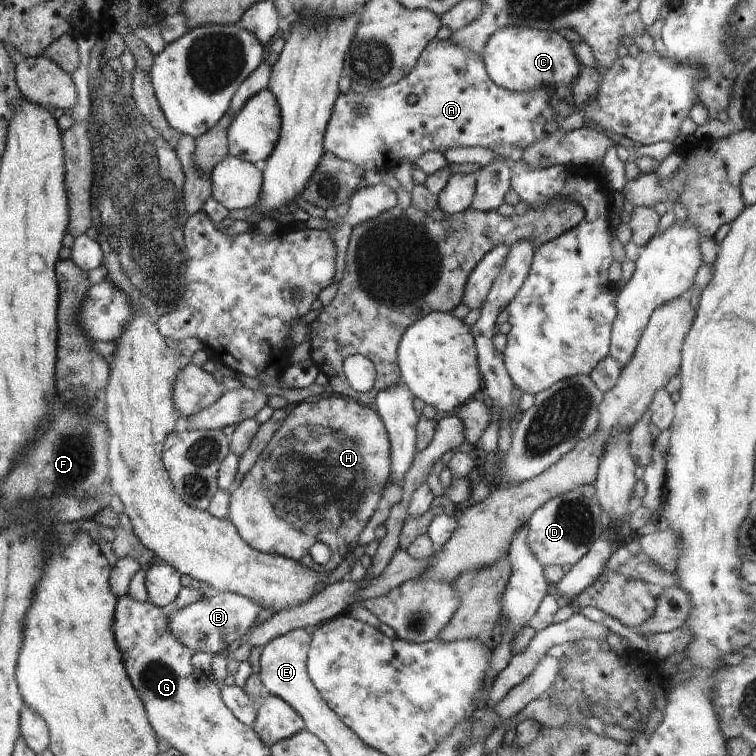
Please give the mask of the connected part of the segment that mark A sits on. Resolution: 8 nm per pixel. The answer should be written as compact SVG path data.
M431 40L422 50L410 74L396 84L372 89L365 95L352 90L348 94L340 93L327 124L324 150L342 160L353 162L363 171L382 172L394 168L403 162L403 158L415 162L424 153L438 151L443 154L446 149L455 146L492 149L494 145L502 143L513 144L524 150L559 128L554 109L549 104L553 91L544 86L523 97L512 95L492 82L481 55L467 51L451 40Z

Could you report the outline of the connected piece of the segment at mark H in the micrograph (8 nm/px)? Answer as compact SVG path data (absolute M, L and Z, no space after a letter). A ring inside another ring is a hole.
M332 394L329 398L322 398L317 402L303 400L300 403L292 405L288 416L284 419L282 426L274 433L272 440L266 448L259 454L258 460L254 466L245 474L245 477L238 483L238 486L229 494L229 516L230 522L236 527L238 534L244 539L249 547L270 553L280 555L295 561L303 561L304 564L317 573L331 572L342 562L345 555L354 551L358 546L358 536L370 517L376 512L383 501L381 499L383 490L391 478L391 444L389 436L385 429L385 424L376 412L374 407L356 403L348 397ZM316 542L323 542L331 550L331 557L327 564L319 565L310 556L310 547Z

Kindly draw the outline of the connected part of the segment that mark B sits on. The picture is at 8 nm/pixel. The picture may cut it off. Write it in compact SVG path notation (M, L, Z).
M216 592L212 597L202 598L188 606L172 609L167 616L170 634L191 651L203 653L222 652L234 640L240 640L254 626L258 613L262 610L255 600L245 596L225 592Z

